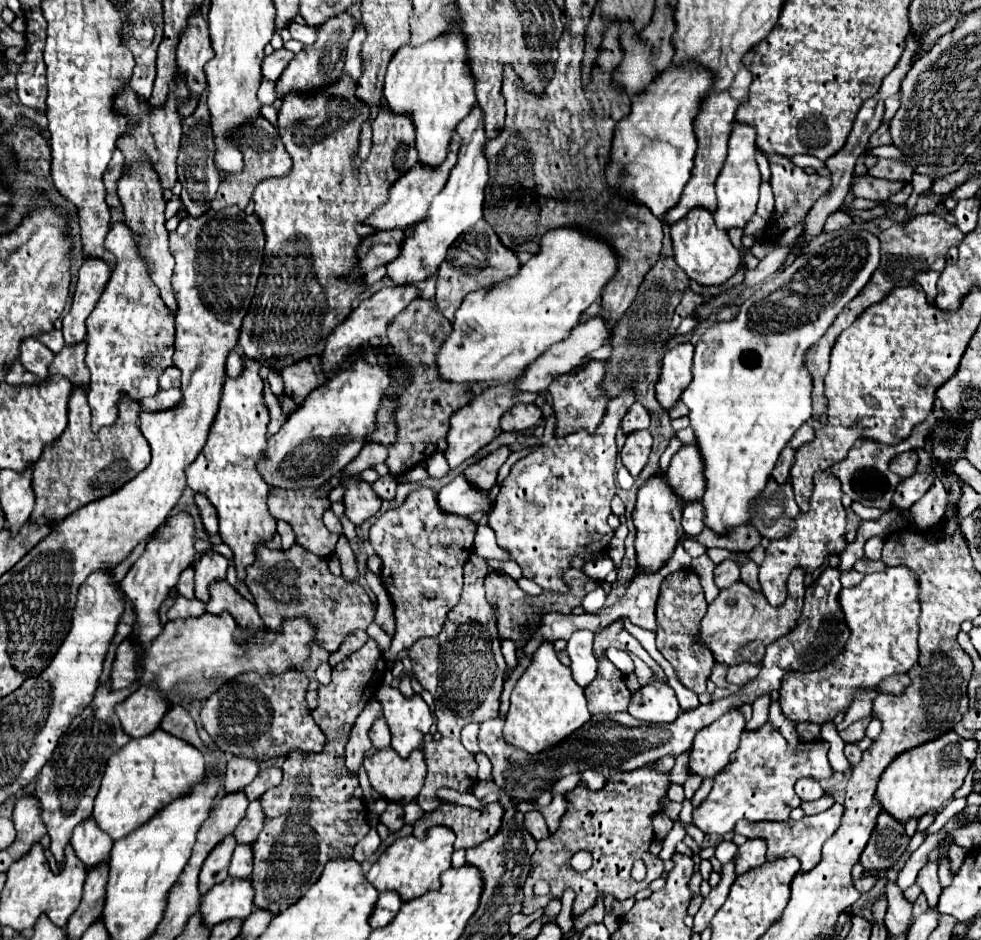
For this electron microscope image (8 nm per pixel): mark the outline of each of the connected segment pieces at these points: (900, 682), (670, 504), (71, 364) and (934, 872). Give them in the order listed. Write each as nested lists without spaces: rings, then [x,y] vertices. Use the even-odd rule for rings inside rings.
[[[900,675],[900,677],[888,677],[888,681],[884,681],[884,693],[902,693],[908,687],[908,675]]]
[[[652,475],[638,491],[638,501],[636,501],[636,509],[632,513],[634,525],[636,525],[636,561],[638,561],[638,569],[644,571],[656,571],[660,569],[660,565],[664,565],[668,561],[668,557],[672,555],[672,549],[676,547],[678,539],[682,537],[682,509],[684,509],[684,501],[672,493],[672,487],[666,479],[666,475]]]
[[[82,341],[78,345],[76,343],[64,345],[62,351],[54,355],[54,361],[50,363],[50,373],[68,377],[72,381],[72,385],[88,387],[90,373],[84,363],[84,355],[86,355],[86,341]]]
[[[937,861],[927,862],[919,871],[916,882],[921,887],[929,907],[936,909],[942,892],[942,887],[939,883],[938,877]]]

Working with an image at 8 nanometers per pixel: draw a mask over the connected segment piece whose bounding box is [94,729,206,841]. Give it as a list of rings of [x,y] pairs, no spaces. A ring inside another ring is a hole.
[[[156,729],[146,737],[132,739],[108,759],[102,785],[94,801],[96,823],[114,837],[114,841],[122,839],[168,805],[168,801],[188,793],[190,787],[204,777],[204,771],[204,755],[194,745],[174,737],[172,733]]]

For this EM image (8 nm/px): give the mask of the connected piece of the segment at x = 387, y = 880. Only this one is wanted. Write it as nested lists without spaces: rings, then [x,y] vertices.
[[[444,825],[430,827],[424,835],[424,839],[418,839],[414,835],[400,837],[390,847],[386,847],[386,851],[370,867],[366,877],[378,891],[396,889],[400,893],[400,897],[404,897],[404,901],[416,899],[416,897],[424,895],[426,891],[440,889],[440,875],[450,867],[454,839],[456,839],[454,831]]]

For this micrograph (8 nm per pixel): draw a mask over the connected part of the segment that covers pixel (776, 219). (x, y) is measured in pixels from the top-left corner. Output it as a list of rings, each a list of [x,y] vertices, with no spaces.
[[[770,155],[770,171],[772,171],[772,177],[770,177],[770,185],[774,189],[774,197],[776,197],[776,207],[774,207],[774,213],[772,217],[768,219],[766,223],[766,231],[762,235],[762,241],[774,241],[778,239],[782,233],[786,233],[790,227],[794,227],[796,223],[800,223],[804,219],[804,213],[808,213],[808,209],[822,197],[830,191],[832,183],[830,183],[830,177],[822,177],[818,173],[814,175],[808,175],[804,169],[796,167],[790,163],[788,157],[782,157],[782,155]]]

